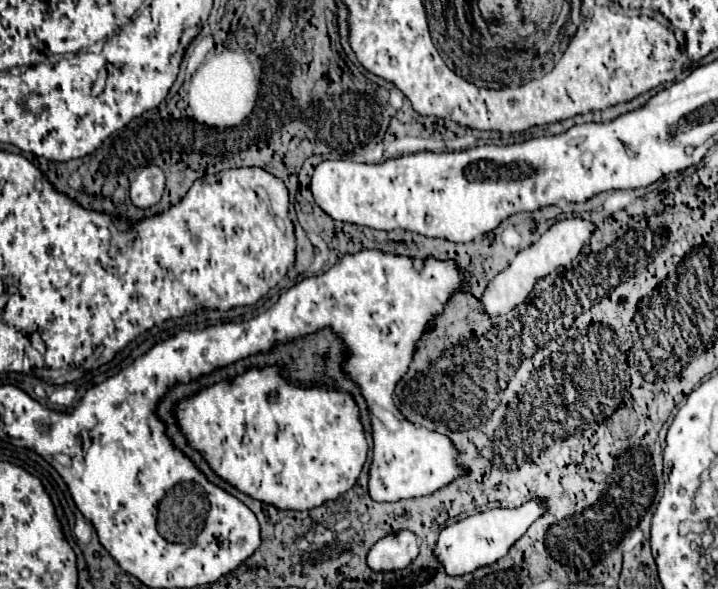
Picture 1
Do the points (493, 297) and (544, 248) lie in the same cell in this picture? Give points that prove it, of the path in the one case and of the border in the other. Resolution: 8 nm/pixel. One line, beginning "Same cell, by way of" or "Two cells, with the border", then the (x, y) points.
Same cell, by way of (522, 274)

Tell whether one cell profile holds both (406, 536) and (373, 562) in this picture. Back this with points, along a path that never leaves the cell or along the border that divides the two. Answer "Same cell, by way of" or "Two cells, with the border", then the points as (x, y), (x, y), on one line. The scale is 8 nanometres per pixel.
Same cell, by way of (397, 550)

